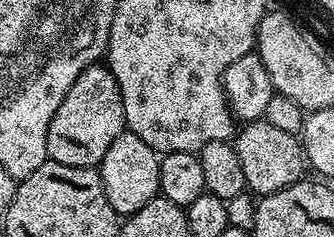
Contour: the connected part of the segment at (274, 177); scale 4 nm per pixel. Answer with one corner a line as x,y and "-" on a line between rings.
264,119
244,122
236,130
231,144
243,167
245,188
258,198
271,195
275,191
283,191
283,187
291,187
306,176
307,162
302,138
296,133
283,131

